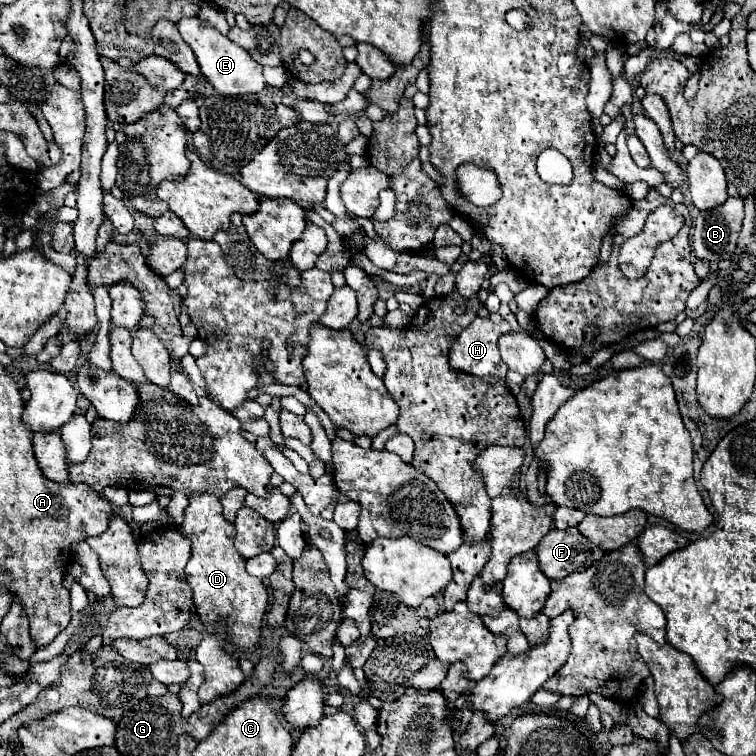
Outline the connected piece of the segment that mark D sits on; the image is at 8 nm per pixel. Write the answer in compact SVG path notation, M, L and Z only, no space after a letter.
M196 494L184 512L182 532L192 540L192 556L186 564L186 580L194 592L194 606L202 624L220 622L226 628L226 640L238 650L252 652L260 644L262 618L268 606L268 590L262 580L252 578L242 558L234 548L234 524L222 518L218 498L210 494Z

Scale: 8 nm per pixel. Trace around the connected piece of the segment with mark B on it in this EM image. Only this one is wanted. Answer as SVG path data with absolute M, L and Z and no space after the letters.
M728 198L716 210L700 212L692 226L692 248L698 260L720 262L732 258L744 218L744 200Z

